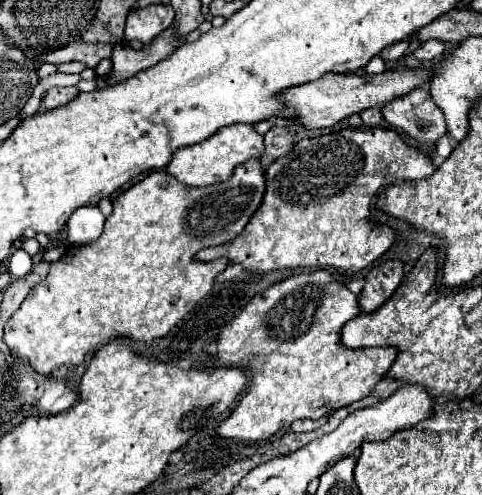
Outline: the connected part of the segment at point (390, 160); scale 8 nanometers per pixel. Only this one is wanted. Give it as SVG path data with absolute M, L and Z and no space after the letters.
M372 127L372 129L340 129L314 139L304 139L292 147L290 153L272 161L266 167L266 195L260 209L254 213L246 229L226 245L202 249L196 259L214 261L228 257L232 263L240 263L248 271L274 271L288 267L312 267L326 269L334 267L344 271L342 275L356 275L358 271L370 267L380 255L384 255L394 243L394 229L374 225L368 219L368 207L378 193L390 181L402 179L422 179L434 173L436 165L428 153L404 143L398 131Z

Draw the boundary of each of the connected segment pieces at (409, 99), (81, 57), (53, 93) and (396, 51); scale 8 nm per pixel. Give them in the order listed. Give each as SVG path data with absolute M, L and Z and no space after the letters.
M420 87L386 103L382 115L388 125L408 133L418 143L438 141L446 133L442 111L434 105L430 93Z
M70 43L62 49L56 49L42 57L48 63L64 63L64 61L82 61L86 67L96 67L98 61L110 57L112 45L110 43Z
M54 87L46 93L44 97L44 105L46 109L54 109L54 107L62 107L68 101L72 101L78 95L78 87Z
M398 41L398 43L382 49L380 57L382 57L384 61L388 61L388 63L394 63L394 61L398 61L398 59L406 53L406 49L408 49L408 41Z

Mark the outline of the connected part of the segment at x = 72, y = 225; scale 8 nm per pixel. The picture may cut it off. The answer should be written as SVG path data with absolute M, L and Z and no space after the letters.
M98 207L76 209L74 217L68 221L68 243L70 245L88 245L102 235L104 215Z

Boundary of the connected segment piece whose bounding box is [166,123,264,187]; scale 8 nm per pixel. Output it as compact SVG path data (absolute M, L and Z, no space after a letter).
M236 123L230 127L222 127L222 131L214 133L210 139L202 143L178 149L172 161L166 165L166 171L186 185L202 187L202 185L212 185L216 181L226 181L232 175L234 167L242 165L252 157L262 157L262 153L264 153L262 135L258 135L252 125Z

